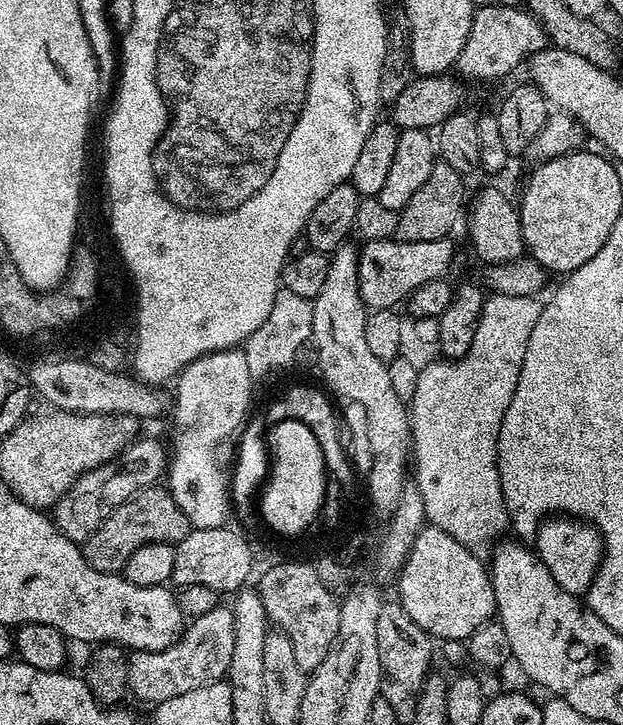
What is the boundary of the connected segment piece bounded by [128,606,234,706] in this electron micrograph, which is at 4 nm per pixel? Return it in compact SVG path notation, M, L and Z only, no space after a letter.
M217 606L204 617L193 619L180 633L179 640L161 652L136 652L128 662L128 687L131 695L140 700L149 700L149 705L161 704L164 700L178 698L190 690L198 690L204 684L215 684L223 681L228 674L228 667L234 658L234 622L232 609L228 606Z

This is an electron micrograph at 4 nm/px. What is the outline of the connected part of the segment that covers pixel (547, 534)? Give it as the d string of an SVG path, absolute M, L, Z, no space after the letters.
M554 516L543 521L534 537L534 550L548 573L568 593L587 593L604 557L603 536L591 524L569 516Z

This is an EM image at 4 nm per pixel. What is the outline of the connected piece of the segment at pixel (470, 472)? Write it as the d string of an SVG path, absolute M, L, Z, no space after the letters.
M489 295L470 350L461 360L425 367L410 401L414 482L424 502L424 519L473 550L499 541L510 524L500 485L496 443L541 307L535 296Z

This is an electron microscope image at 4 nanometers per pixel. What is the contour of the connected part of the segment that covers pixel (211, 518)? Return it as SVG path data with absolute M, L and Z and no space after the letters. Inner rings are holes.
M221 350L219 352L210 352L207 356L199 356L196 360L190 361L189 364L179 373L176 384L176 424L180 428L184 428L180 432L180 437L176 440L176 449L171 449L170 463L167 465L166 473L166 487L171 492L172 497L176 499L178 504L182 506L182 510L186 514L186 518L192 524L193 528L219 528L225 523L224 520L230 516L230 496L226 491L226 480L224 484L224 472L216 465L216 447L231 434L232 431L239 429L241 425L245 423L246 417L249 415L248 403L252 400L252 385L254 385L254 379L251 374L249 366L247 366L247 358L245 353L240 350Z

